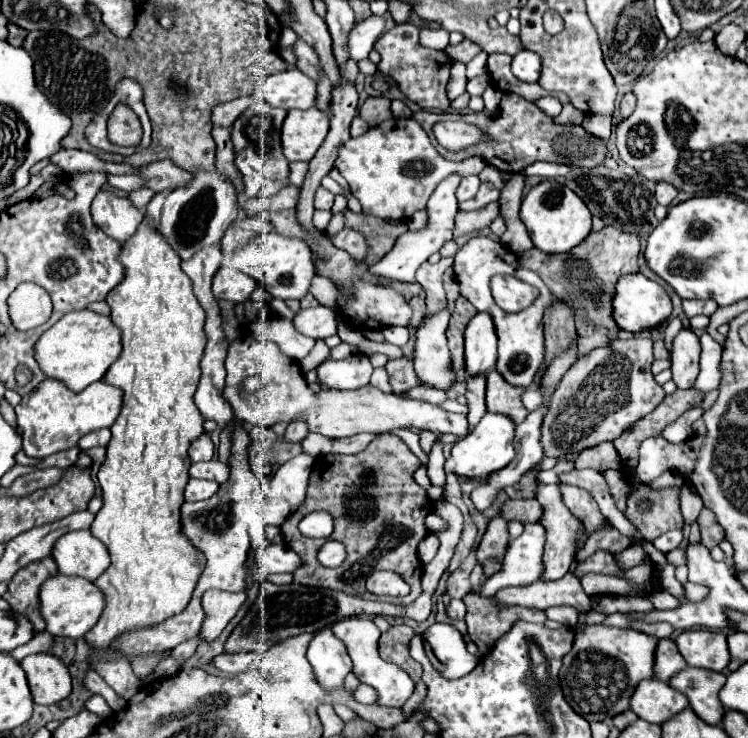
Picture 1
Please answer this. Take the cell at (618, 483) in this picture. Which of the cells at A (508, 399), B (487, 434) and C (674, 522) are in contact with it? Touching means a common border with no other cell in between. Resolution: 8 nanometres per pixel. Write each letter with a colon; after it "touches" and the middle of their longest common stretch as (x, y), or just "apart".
A: apart
B: apart
C: touches (629, 493)

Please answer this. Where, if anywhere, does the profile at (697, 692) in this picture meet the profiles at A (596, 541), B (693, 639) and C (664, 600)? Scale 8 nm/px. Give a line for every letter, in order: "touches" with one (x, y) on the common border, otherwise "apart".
A: apart
B: touches (707, 669)
C: apart

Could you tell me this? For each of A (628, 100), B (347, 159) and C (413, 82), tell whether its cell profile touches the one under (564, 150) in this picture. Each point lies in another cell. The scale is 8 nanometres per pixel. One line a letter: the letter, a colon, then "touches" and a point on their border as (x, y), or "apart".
A: apart
B: touches (437, 150)
C: touches (434, 110)

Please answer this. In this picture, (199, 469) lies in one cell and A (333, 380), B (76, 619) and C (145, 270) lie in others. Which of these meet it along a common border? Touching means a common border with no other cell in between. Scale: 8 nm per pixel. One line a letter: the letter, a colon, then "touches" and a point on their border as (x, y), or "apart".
A: apart
B: apart
C: touches (188, 470)

